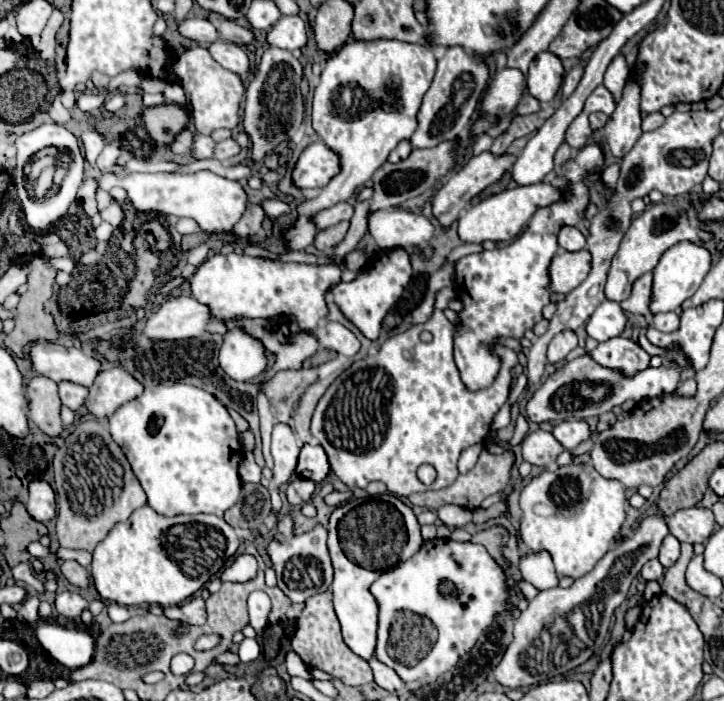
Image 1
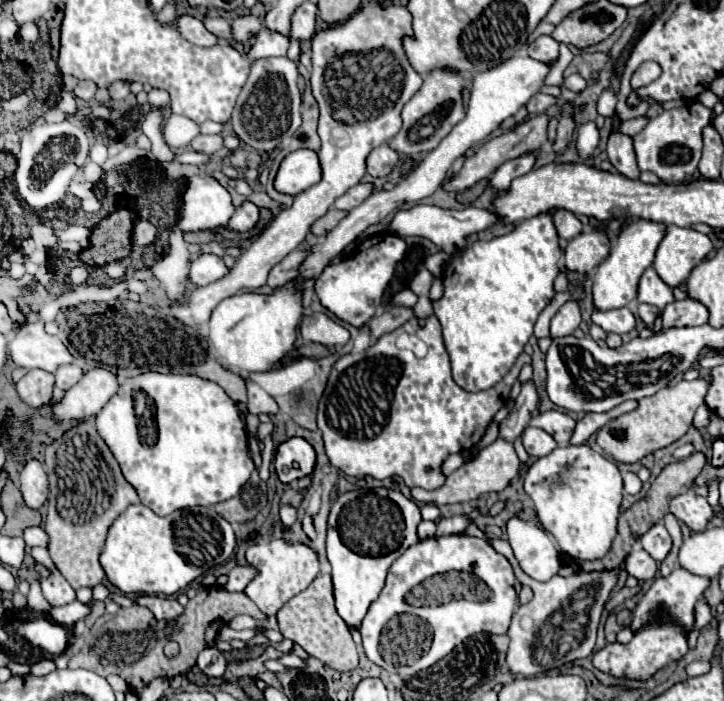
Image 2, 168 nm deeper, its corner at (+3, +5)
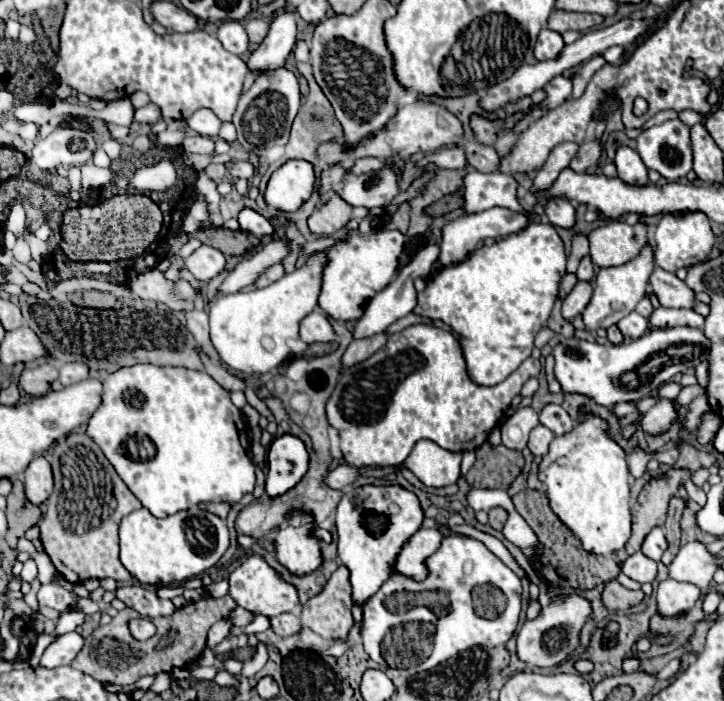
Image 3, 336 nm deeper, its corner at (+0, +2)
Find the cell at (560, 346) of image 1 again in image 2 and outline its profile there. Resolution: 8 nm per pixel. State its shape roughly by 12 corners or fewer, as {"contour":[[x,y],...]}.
{"contour":[[573,300],[551,320],[551,338],[569,336],[581,324]]}

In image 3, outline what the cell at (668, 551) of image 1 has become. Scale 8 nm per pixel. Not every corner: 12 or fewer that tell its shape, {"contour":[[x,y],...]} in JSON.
{"contour":[[660,527],[646,535],[642,553],[660,561],[668,543]]}

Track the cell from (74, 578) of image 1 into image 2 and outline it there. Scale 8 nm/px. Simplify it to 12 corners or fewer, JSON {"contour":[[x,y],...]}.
{"contour":[[93,420],[45,448],[45,532],[75,590],[139,496]]}

